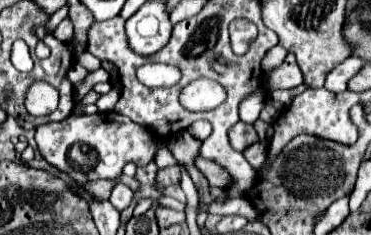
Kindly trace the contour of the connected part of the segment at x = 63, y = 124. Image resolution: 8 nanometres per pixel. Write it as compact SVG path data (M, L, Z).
M115 111L79 117L69 115L59 123L41 125L35 131L35 141L45 161L59 171L69 173L77 183L115 179L121 175L121 169L127 161L135 161L137 167L147 165L153 161L157 151L157 139L149 135L149 131Z

